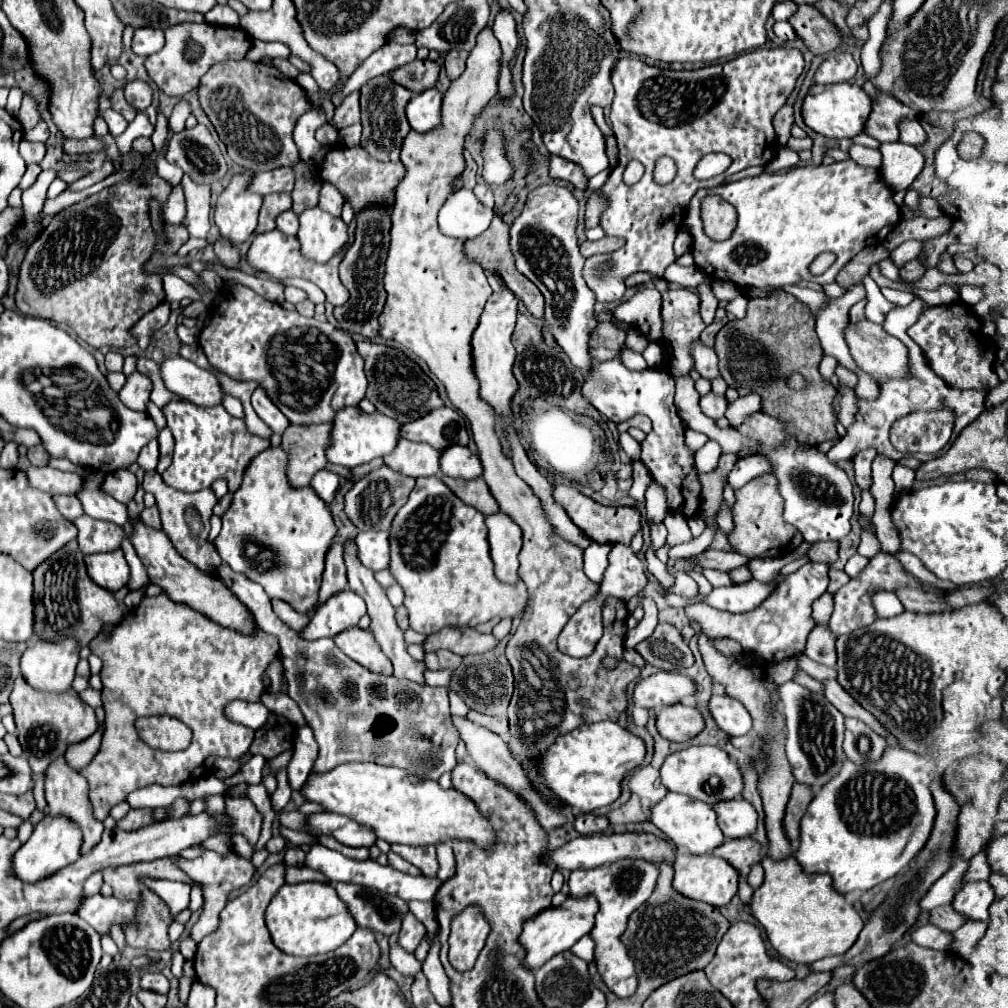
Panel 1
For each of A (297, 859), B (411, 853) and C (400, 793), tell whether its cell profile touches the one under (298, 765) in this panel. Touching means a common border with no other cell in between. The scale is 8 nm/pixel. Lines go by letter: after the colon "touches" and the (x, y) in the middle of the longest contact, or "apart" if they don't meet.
A: apart
B: apart
C: touches (304, 782)

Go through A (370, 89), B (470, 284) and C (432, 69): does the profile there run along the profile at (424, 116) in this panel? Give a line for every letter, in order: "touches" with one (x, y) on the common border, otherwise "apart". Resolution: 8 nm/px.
A: touches (405, 113)
B: touches (437, 125)
C: touches (424, 90)

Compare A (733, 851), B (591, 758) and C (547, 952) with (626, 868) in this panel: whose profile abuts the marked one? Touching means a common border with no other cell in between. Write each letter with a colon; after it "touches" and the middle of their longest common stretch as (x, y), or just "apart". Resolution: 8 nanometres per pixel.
A: apart
B: apart
C: touches (597, 904)

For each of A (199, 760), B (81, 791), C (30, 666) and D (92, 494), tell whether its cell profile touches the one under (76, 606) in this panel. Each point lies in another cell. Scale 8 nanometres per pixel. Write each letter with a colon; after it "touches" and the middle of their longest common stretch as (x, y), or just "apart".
A: touches (93, 637)
B: apart
C: touches (59, 640)
D: apart

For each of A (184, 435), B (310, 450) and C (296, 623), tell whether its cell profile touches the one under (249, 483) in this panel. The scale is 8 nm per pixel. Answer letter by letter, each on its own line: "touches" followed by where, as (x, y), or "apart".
A: touches (247, 467)
B: touches (286, 472)
C: touches (291, 606)

